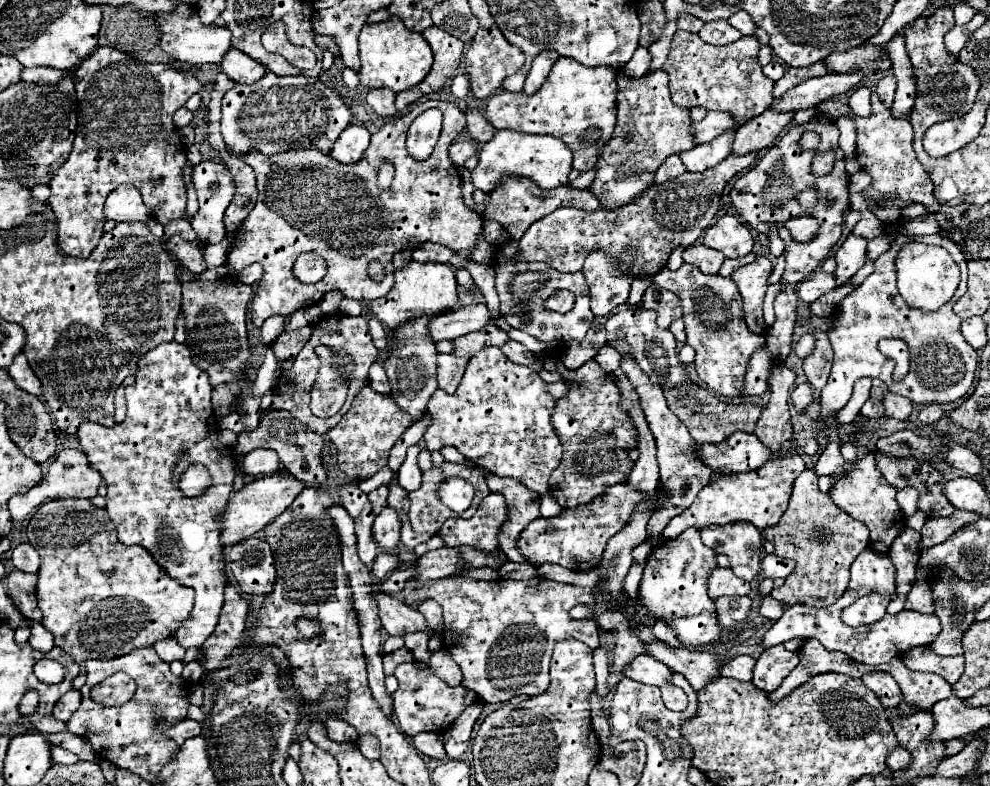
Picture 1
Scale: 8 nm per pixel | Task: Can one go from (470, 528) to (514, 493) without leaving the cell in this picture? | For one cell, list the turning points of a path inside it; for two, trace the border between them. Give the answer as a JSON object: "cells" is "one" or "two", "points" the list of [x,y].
{"cells":"two","points":[[490,492],[495,492],[496,494],[503,495],[504,502],[507,504],[508,509],[507,520],[499,529],[497,535],[498,544],[501,551]]}

